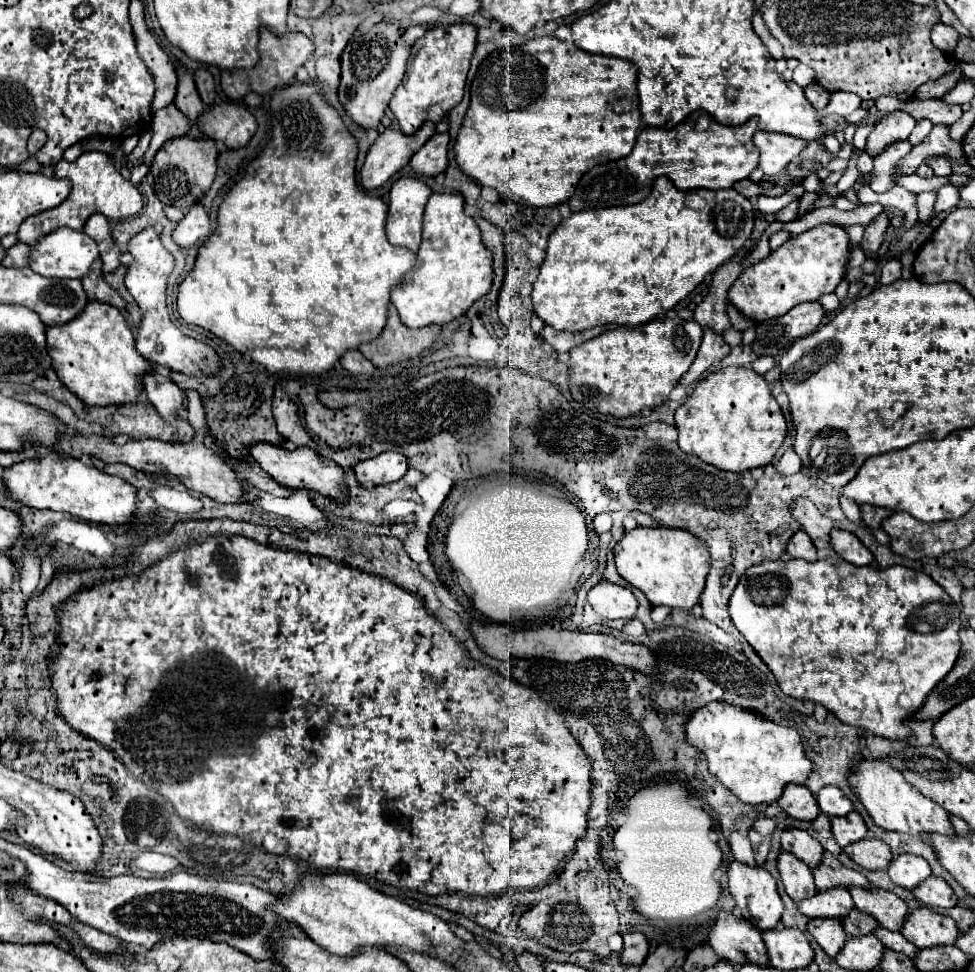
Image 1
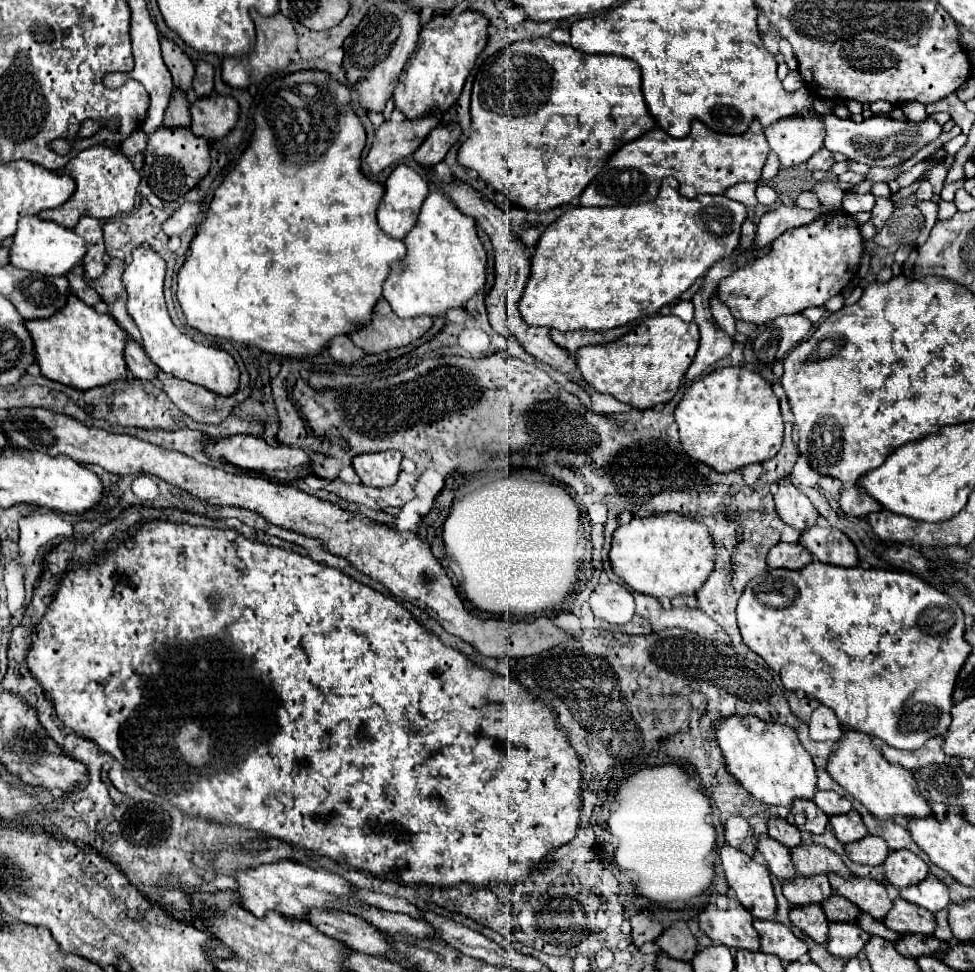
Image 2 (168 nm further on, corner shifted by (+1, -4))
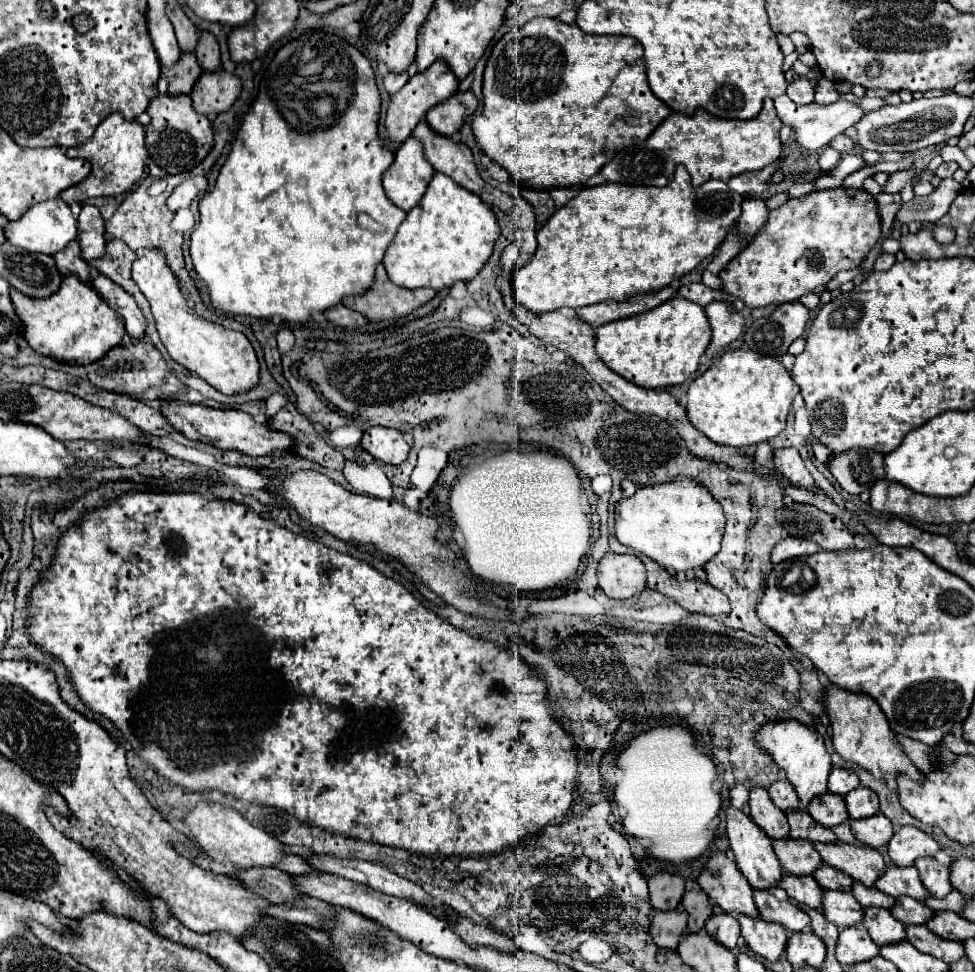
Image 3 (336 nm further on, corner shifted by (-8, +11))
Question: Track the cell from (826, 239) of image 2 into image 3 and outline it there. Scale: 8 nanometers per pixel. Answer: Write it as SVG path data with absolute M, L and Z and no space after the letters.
M830 189L814 191L804 197L792 199L782 209L774 209L768 215L768 223L758 231L754 241L750 241L722 271L720 279L724 283L724 293L740 297L746 307L766 307L798 301L802 295L814 293L816 287L828 285L828 281L838 271L858 269L868 251L880 239L880 217L876 201L864 189Z

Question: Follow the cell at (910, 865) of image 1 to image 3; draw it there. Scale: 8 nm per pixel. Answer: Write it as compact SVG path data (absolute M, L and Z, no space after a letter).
M912 825L898 829L888 843L888 855L898 867L910 867L918 857L934 857L938 849L930 835Z

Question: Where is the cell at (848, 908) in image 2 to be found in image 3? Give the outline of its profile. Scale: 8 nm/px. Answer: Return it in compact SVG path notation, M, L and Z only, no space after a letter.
M824 865L822 869L818 869L818 873L814 873L814 879L826 891L852 891L852 885L854 885L854 881L846 873L830 865Z

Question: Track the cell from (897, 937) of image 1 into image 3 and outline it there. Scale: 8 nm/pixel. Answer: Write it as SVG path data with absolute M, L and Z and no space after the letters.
M854 883L854 889L852 889L852 895L856 897L856 901L868 909L868 907L884 907L884 909L892 909L894 907L894 899L892 897L886 897L882 891L878 889L866 889L864 885L858 885Z

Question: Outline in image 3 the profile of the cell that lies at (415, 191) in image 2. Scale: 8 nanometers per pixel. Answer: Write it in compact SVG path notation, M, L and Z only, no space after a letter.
M414 137L404 141L396 151L394 163L384 173L386 197L402 211L410 211L418 205L434 177L432 165L424 159L422 143Z

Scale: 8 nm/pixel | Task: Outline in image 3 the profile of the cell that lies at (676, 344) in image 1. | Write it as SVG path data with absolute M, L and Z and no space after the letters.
M672 297L660 307L606 323L596 329L598 357L620 377L644 389L664 389L690 381L710 343L710 323L704 309L684 297Z

